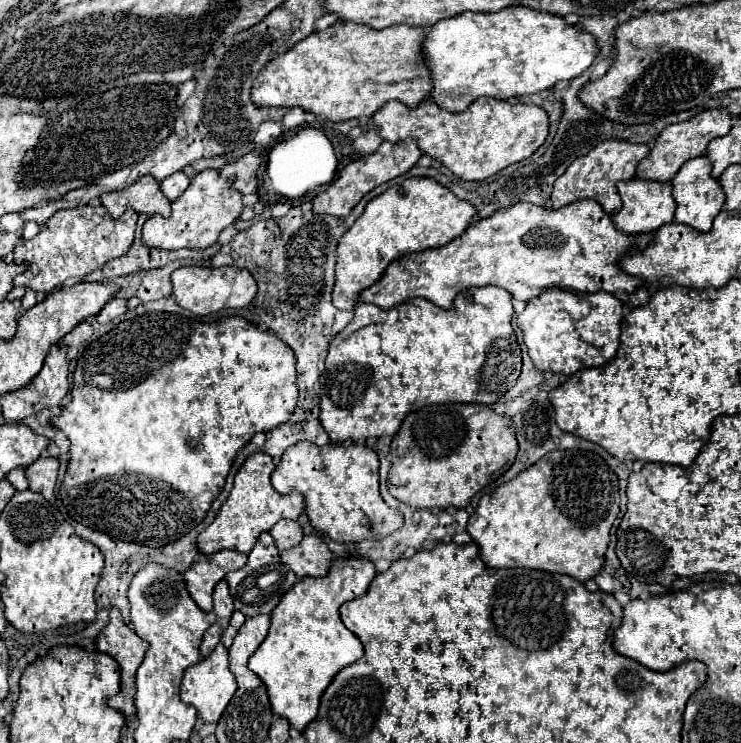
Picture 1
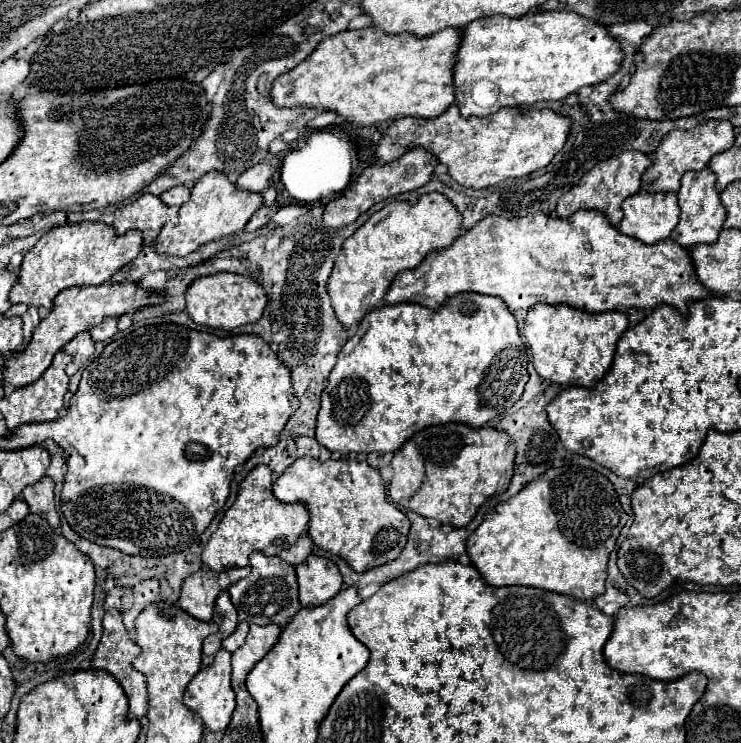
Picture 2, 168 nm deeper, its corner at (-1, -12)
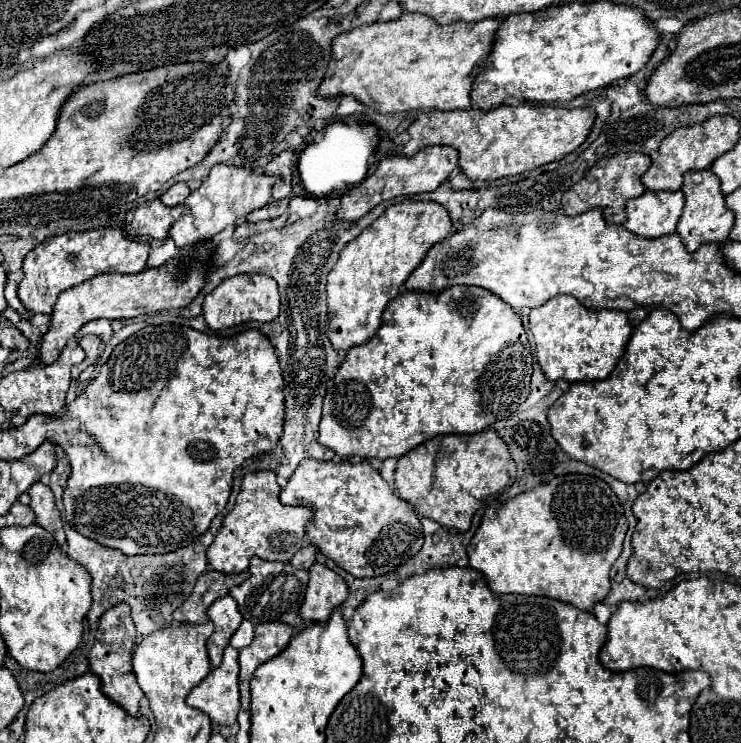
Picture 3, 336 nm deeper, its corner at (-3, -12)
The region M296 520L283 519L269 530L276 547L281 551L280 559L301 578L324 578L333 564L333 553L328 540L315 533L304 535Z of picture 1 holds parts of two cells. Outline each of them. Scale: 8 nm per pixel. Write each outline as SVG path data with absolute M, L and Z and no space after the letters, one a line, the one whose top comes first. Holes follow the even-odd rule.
M283 519L276 522L272 530L269 530L269 534L274 538L279 551L283 551L297 546L302 541L304 535L302 529L296 520Z
M315 533L303 535L297 546L281 551L280 559L301 578L324 578L333 564L328 540Z

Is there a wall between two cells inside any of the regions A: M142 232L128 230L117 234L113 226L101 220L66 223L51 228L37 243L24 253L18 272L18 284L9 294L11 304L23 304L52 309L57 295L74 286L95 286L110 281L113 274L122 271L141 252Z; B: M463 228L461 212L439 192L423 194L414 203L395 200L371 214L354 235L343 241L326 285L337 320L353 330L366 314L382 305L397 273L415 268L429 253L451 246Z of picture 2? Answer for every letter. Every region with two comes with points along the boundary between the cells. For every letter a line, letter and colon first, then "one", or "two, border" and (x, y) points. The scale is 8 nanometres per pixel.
A: one
B: one

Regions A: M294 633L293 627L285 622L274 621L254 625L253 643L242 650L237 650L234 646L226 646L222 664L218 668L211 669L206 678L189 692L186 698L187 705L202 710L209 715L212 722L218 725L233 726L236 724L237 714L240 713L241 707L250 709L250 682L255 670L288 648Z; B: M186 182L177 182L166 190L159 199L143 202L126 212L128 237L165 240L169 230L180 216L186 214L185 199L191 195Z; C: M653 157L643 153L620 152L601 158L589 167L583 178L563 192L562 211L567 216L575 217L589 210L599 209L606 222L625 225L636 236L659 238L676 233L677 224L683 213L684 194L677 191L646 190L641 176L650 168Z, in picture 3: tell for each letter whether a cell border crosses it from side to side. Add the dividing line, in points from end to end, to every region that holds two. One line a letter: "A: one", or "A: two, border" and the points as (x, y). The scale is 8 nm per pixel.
A: two, border (239, 650), (237, 658), (239, 665), (238, 687), (239, 702), (242, 706)
B: two, border (160, 198), (160, 201), (168, 206), (183, 204)
C: two, border (646, 190), (636, 197), (632, 197), (625, 204), (626, 219), (624, 224)

